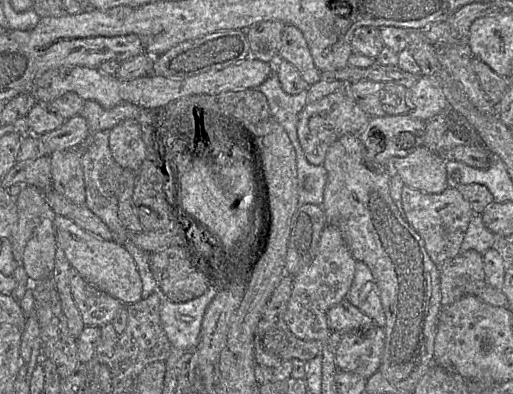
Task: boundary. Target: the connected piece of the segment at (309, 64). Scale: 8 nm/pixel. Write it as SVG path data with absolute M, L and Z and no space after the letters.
M286 25L278 58L292 64L307 87L320 81L322 73L316 68L303 33L294 25Z

